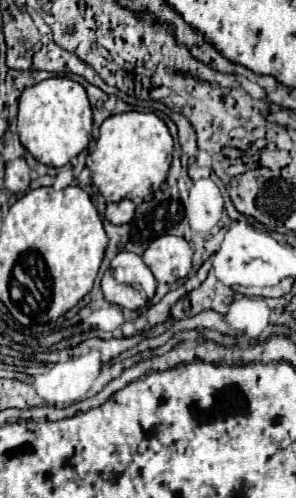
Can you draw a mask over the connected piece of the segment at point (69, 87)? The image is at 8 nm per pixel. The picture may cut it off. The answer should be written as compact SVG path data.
M53 77L27 87L19 99L19 139L23 147L43 165L63 167L77 157L89 145L91 125L93 115L85 89L67 77Z

